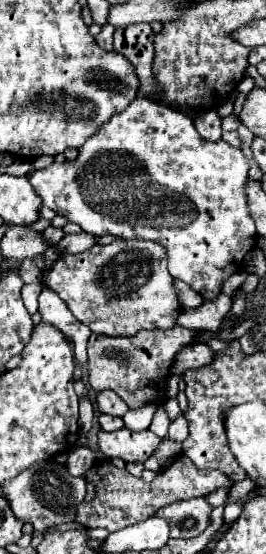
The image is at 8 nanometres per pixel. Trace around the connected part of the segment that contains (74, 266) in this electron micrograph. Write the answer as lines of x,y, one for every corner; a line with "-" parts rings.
114,240
108,246
96,244
82,254
62,252
44,282
96,334
134,336
140,330
166,330
176,324
180,314
172,276
166,268
166,252
156,242

